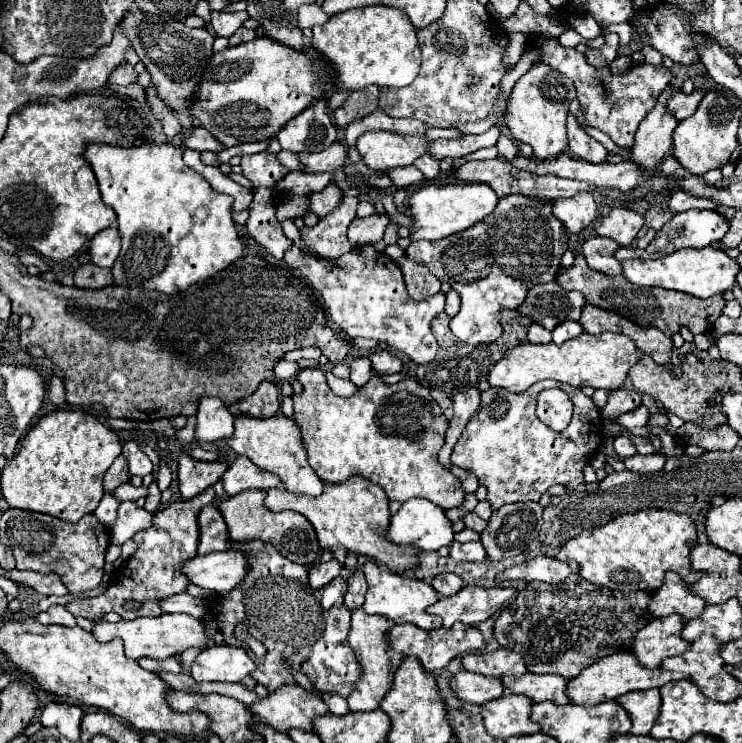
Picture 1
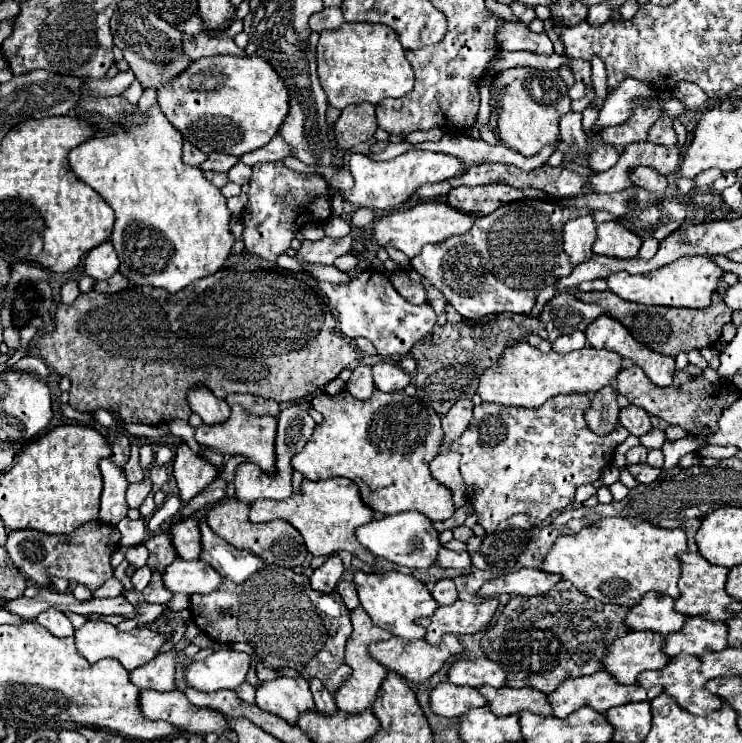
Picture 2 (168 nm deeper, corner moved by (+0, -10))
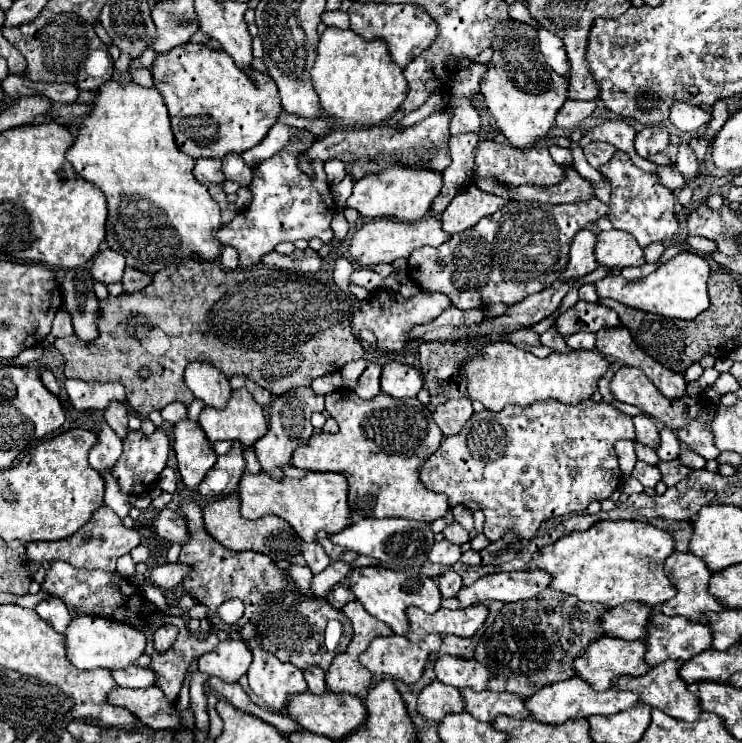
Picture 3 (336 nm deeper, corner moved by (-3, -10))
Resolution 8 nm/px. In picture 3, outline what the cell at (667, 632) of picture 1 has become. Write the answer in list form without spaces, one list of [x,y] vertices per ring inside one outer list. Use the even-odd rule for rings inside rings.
[[[603,636],[597,642],[589,644],[589,648],[583,652],[583,656],[579,656],[579,660],[575,660],[575,672],[583,680],[591,682],[591,686],[595,690],[609,690],[609,688],[613,688],[613,680],[623,674],[643,676],[645,672],[651,670],[651,666],[645,662],[645,652],[647,652],[647,646],[643,640],[629,642],[629,640],[621,640],[621,638],[613,638],[613,636]]]

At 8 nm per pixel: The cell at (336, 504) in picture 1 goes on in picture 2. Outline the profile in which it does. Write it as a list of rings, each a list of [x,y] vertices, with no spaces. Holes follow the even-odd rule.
[[[328,478],[328,480],[302,480],[300,490],[292,492],[286,500],[256,500],[250,504],[248,518],[252,522],[270,522],[282,518],[290,522],[304,538],[304,544],[312,556],[330,556],[346,550],[358,556],[366,564],[374,564],[374,556],[356,540],[354,530],[372,520],[372,510],[360,500],[358,488],[348,478]]]

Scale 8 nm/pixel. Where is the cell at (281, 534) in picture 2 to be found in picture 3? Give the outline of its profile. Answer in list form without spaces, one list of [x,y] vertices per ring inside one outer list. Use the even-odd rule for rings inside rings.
[[[237,496],[213,500],[203,508],[203,520],[205,520],[207,532],[217,542],[221,542],[225,548],[237,550],[237,552],[255,550],[255,552],[269,556],[273,562],[291,560],[293,556],[301,554],[301,538],[295,534],[295,530],[285,520],[281,520],[279,516],[263,516],[261,520],[245,520],[239,508],[241,508],[241,502]]]

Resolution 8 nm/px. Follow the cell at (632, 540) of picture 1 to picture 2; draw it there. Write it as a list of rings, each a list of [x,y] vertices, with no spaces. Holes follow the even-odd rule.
[[[604,518],[576,534],[560,536],[540,568],[560,574],[582,594],[600,602],[636,606],[646,592],[658,592],[670,598],[680,596],[680,562],[676,556],[686,548],[684,530],[666,530],[640,518]]]

